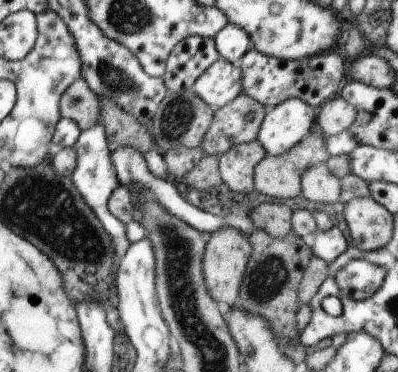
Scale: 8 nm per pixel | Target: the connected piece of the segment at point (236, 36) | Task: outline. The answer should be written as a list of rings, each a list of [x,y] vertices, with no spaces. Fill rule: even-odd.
[[[227,23],[227,26],[222,27],[212,39],[219,56],[233,64],[237,64],[238,60],[252,48],[248,33],[232,23]]]

